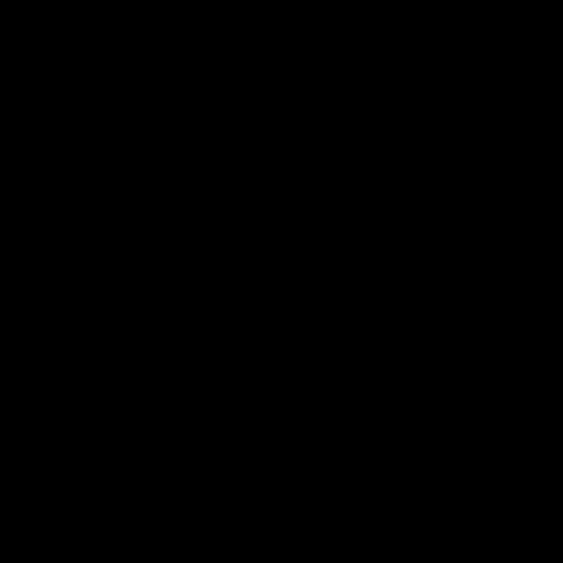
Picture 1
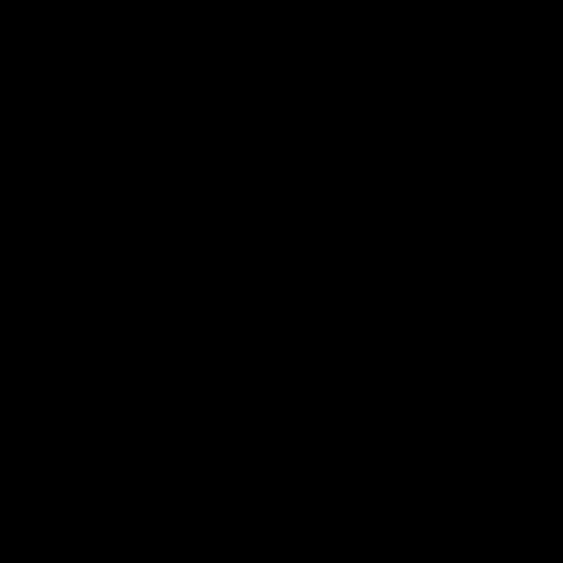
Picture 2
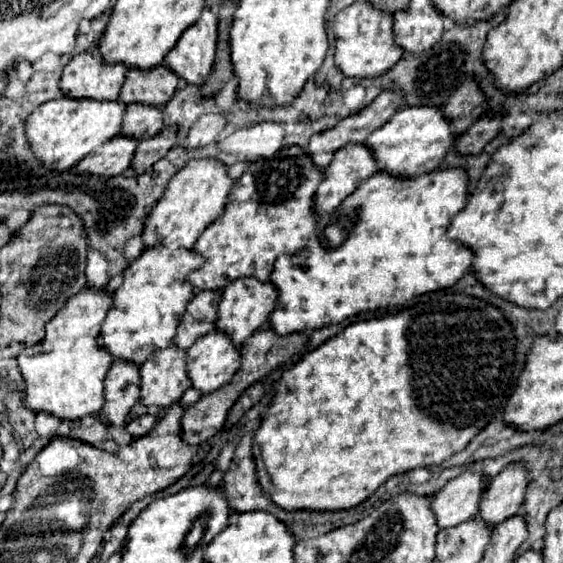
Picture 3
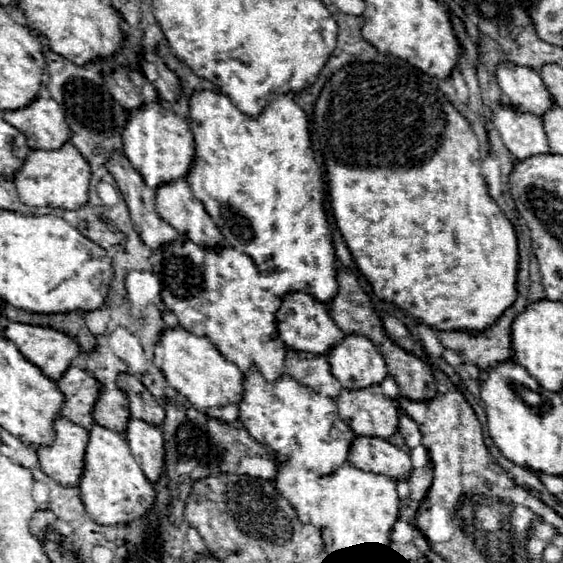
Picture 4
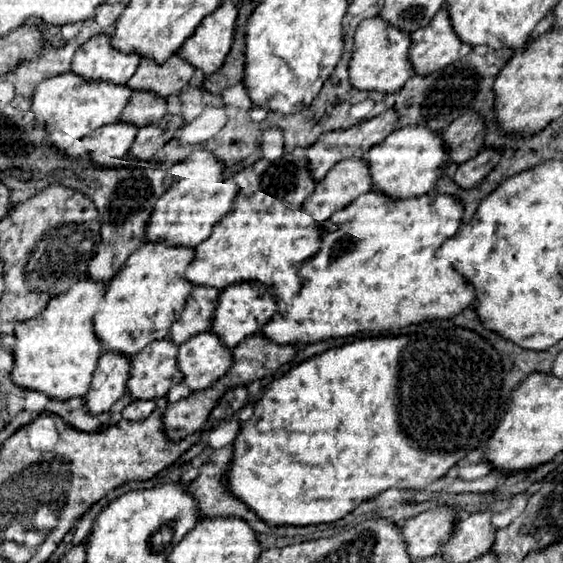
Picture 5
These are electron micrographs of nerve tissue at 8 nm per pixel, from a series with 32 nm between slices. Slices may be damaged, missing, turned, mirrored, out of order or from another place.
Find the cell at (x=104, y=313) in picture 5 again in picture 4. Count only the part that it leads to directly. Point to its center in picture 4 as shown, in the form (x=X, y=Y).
(x=299, y=425)

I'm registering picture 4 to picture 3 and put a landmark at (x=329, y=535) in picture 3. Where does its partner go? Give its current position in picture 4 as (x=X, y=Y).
(x=538, y=260)

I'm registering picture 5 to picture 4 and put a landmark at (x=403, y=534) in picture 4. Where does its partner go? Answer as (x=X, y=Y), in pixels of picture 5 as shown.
(x=35, y=399)

